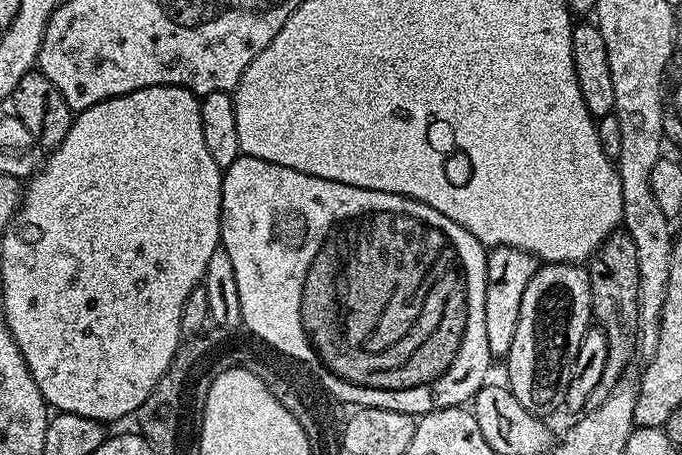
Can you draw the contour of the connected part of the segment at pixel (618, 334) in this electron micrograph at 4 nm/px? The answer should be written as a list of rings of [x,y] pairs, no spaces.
[[[623,231],[607,236],[602,246],[587,261],[590,290],[592,291],[592,319],[595,327],[606,334],[606,370],[602,370],[602,382],[594,386],[588,408],[597,408],[612,396],[616,384],[625,375],[628,363],[638,352],[638,254],[634,242]]]

